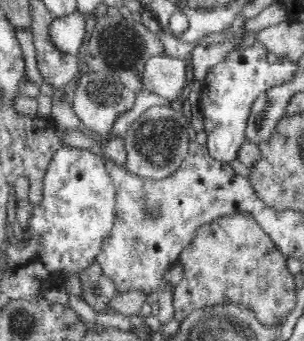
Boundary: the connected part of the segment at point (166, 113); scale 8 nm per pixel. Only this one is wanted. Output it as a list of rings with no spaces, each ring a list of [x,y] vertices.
[[[154,105],[136,118],[126,130],[123,146],[126,151],[126,169],[128,173],[142,179],[168,179],[181,166],[187,155],[187,149],[176,149],[177,142],[195,140],[195,131],[192,123],[188,124],[183,113],[174,112],[169,105]]]

